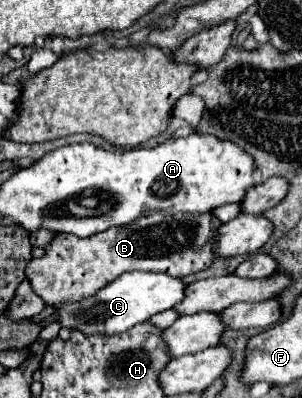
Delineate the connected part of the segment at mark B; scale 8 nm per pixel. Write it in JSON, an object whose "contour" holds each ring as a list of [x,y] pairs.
{"contour":[[[154,212],[126,226],[110,228],[88,238],[78,238],[74,234],[58,234],[54,242],[46,246],[46,256],[34,258],[30,266],[26,266],[26,278],[32,282],[36,294],[50,306],[90,298],[124,272],[166,272],[170,276],[184,278],[188,274],[212,266],[216,258],[214,244],[218,244],[220,226],[222,222],[212,212]]]}

